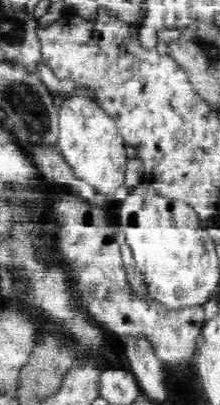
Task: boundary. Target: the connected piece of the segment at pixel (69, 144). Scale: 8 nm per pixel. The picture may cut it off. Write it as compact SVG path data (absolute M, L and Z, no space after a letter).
M73 92L62 99L58 113L58 150L77 176L101 193L111 195L124 184L125 141L112 118L96 101L83 92Z

